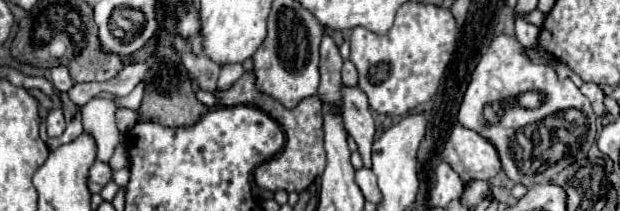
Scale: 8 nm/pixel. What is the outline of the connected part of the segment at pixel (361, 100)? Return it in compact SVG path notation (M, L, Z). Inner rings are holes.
M343 88L343 124L353 136L363 158L363 166L371 168L371 146L375 142L375 122L369 110L367 96L357 88Z

